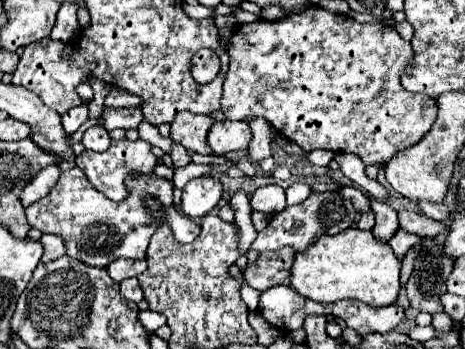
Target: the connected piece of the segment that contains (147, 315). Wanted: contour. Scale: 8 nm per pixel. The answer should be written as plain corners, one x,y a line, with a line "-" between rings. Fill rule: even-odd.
145,310
141,312
141,324
145,324
147,330
155,332
159,326
163,326
167,322
165,314
159,314
159,312
153,312
153,310

